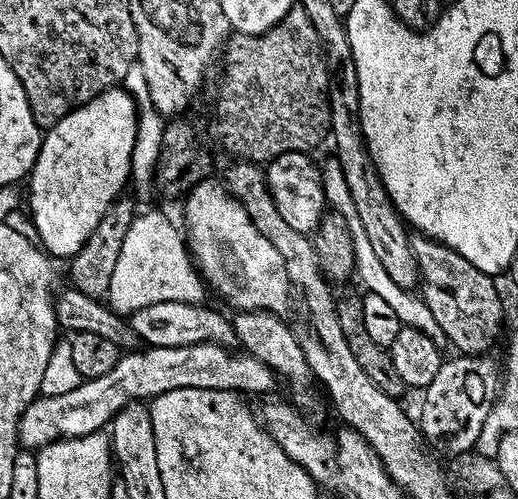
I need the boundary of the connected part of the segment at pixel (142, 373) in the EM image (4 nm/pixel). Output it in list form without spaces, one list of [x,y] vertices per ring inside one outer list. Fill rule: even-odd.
[[[210,343],[143,347],[138,351],[124,352],[113,371],[100,377],[80,380],[80,385],[75,385],[64,393],[55,393],[52,397],[36,397],[19,420],[18,440],[22,444],[24,441],[27,445],[42,447],[60,438],[95,435],[102,425],[103,428],[110,426],[112,419],[128,402],[146,402],[160,397],[165,391],[214,389],[248,395],[247,393],[267,393],[277,384],[275,374],[269,367],[265,367],[265,363],[246,351],[241,355],[233,352],[237,351],[228,351],[222,345]]]

